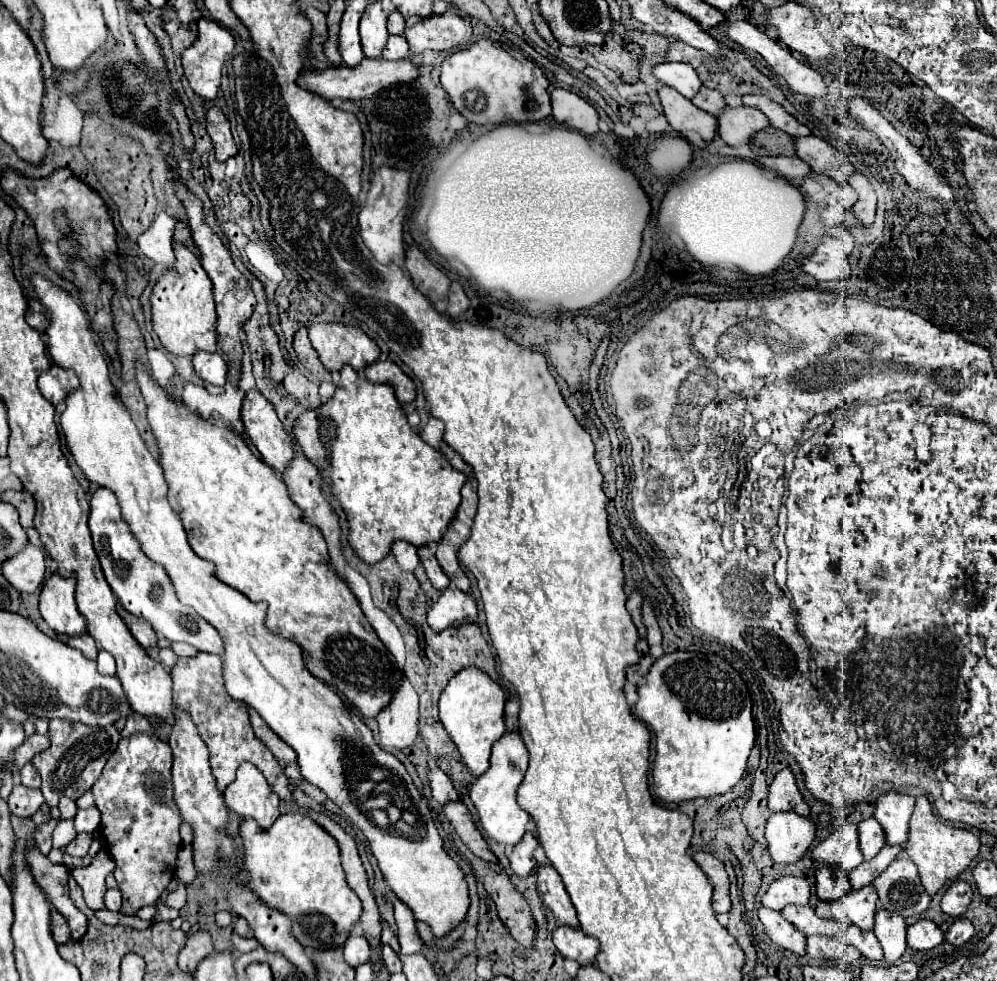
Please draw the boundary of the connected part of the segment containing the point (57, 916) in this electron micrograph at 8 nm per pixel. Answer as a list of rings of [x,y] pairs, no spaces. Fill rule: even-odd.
[[[52,910],[52,934],[54,934],[54,938],[56,938],[58,944],[66,944],[66,942],[70,940],[68,922],[66,922],[66,918],[64,918],[60,912],[56,912],[56,910]]]

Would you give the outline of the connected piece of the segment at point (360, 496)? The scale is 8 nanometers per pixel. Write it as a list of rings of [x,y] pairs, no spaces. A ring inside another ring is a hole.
[[[348,364],[342,366],[342,370],[340,370],[340,382],[338,382],[338,386],[336,386],[336,394],[334,394],[326,404],[322,404],[320,408],[308,410],[308,412],[300,414],[300,416],[294,420],[294,436],[296,436],[296,442],[300,444],[302,452],[306,454],[306,458],[318,468],[318,472],[320,472],[320,476],[322,476],[322,480],[324,480],[324,490],[328,490],[328,492],[342,504],[342,508],[346,510],[348,522],[350,522],[350,544],[352,544],[354,552],[356,552],[366,564],[376,564],[378,560],[382,560],[382,558],[390,552],[390,544],[392,544],[394,540],[406,540],[406,542],[410,542],[410,544],[414,544],[414,546],[424,546],[424,544],[428,544],[428,542],[438,542],[440,536],[442,536],[442,530],[448,526],[448,522],[452,520],[452,516],[454,516],[454,512],[456,512],[456,508],[458,508],[458,504],[460,504],[460,488],[462,488],[462,484],[466,482],[466,476],[460,474],[458,470],[454,470],[454,468],[446,462],[446,458],[444,458],[444,454],[442,454],[440,450],[434,450],[432,446],[428,446],[428,444],[410,428],[406,416],[402,416],[402,408],[400,408],[400,404],[398,404],[398,400],[396,400],[396,396],[394,396],[394,390],[392,390],[388,384],[374,384],[374,382],[370,382],[370,380],[358,376],[358,372],[354,372],[352,366],[348,366]]]

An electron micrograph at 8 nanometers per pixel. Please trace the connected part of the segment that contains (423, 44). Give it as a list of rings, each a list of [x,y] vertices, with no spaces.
[[[448,10],[444,14],[432,14],[428,18],[412,16],[406,20],[404,38],[410,44],[412,54],[420,54],[424,50],[448,50],[458,44],[468,42],[472,36],[472,26],[466,18]]]

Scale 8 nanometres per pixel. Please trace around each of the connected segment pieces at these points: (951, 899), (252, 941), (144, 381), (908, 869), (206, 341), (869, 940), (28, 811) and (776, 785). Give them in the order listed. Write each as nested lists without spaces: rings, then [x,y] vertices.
[[[956,880],[956,882],[944,892],[944,896],[942,896],[942,900],[940,900],[940,908],[942,908],[944,914],[958,918],[958,916],[964,914],[964,910],[966,910],[968,904],[970,904],[970,900],[972,900],[972,888],[970,888],[970,884],[964,882],[964,880]]]
[[[234,934],[234,936],[232,936],[232,942],[234,942],[234,946],[236,946],[236,950],[238,950],[240,954],[246,954],[246,952],[252,952],[252,950],[258,948],[256,938],[240,938],[238,934]]]
[[[136,362],[136,382],[148,406],[148,422],[160,452],[160,466],[170,484],[170,504],[182,518],[192,550],[200,558],[214,562],[214,576],[218,580],[254,602],[268,602],[266,628],[280,634],[284,640],[296,642],[302,648],[304,664],[312,676],[324,680],[340,694],[344,692],[354,708],[366,718],[374,718],[390,702],[402,672],[368,624],[356,596],[340,578],[336,578],[336,574],[332,574],[332,570],[328,570],[320,530],[312,530],[312,526],[300,522],[300,510],[296,510],[296,504],[290,500],[284,480],[278,478],[276,472],[230,428],[204,420],[184,402],[172,398],[142,362]]]
[[[896,858],[872,884],[878,890],[880,906],[902,918],[918,916],[930,904],[918,870],[908,858]]]
[[[174,244],[176,262],[158,280],[152,290],[152,324],[162,346],[174,356],[194,356],[196,352],[214,352],[216,346],[216,322],[214,322],[214,298],[212,280],[204,272],[200,260],[186,248]]]
[[[850,924],[844,932],[842,932],[842,940],[846,944],[852,944],[854,948],[858,948],[862,952],[862,956],[880,962],[882,960],[882,948],[878,938],[874,936],[874,932],[864,932],[860,928],[856,928],[854,924]]]
[[[22,784],[14,786],[14,790],[8,798],[8,808],[16,816],[32,816],[34,812],[40,810],[42,804],[44,804],[42,792],[34,790],[34,788],[26,788]]]
[[[784,768],[776,774],[776,778],[770,784],[770,794],[768,794],[768,806],[772,812],[780,812],[780,810],[792,810],[798,814],[808,816],[810,814],[810,806],[804,802],[798,786],[796,786],[796,778],[792,774],[790,768]]]

